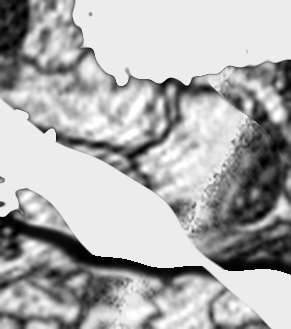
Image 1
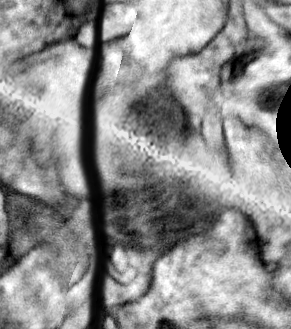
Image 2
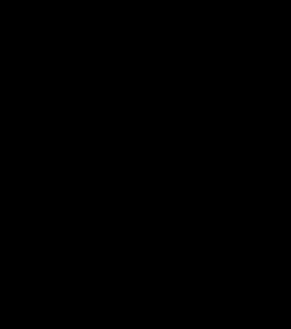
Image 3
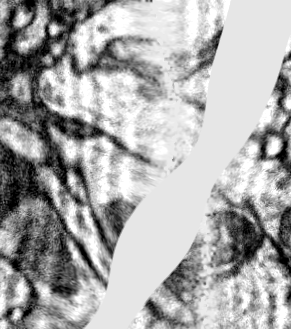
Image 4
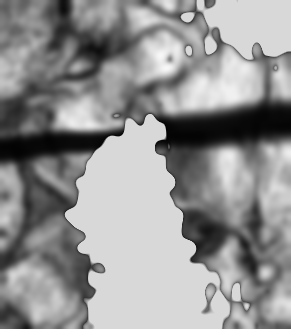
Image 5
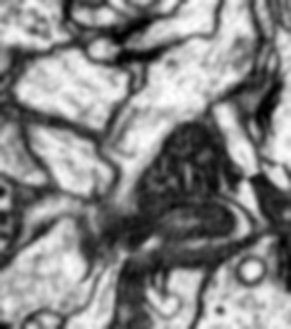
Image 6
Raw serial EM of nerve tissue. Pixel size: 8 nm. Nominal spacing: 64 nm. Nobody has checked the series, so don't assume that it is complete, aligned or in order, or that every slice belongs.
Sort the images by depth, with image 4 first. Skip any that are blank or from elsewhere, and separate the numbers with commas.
4, 5, 2, 6, 1

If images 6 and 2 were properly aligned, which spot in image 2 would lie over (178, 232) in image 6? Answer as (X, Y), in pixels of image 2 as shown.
(133, 224)

